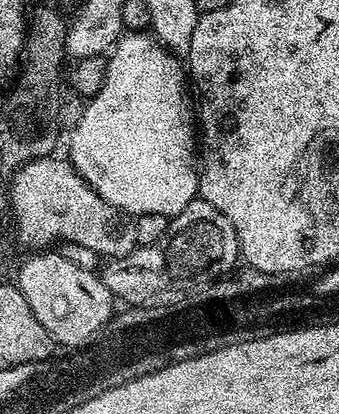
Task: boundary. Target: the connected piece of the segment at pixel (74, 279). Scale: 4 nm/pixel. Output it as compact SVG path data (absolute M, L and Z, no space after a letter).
M56 249L29 255L32 256L20 267L18 286L26 301L35 307L45 327L68 343L76 343L95 331L114 304L114 297L110 289L106 289L103 278L95 270L87 271L81 265L74 265Z

